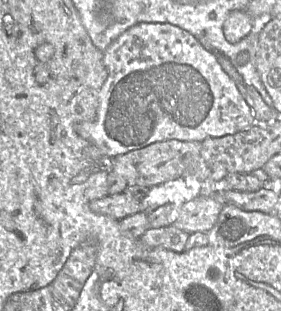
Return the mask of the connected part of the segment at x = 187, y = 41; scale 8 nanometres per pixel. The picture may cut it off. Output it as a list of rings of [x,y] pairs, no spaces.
[[[170,23],[136,24],[118,36],[105,49],[105,51],[103,51],[103,57],[108,75],[99,91],[99,104],[96,118],[93,121],[81,122],[77,124],[75,129],[81,137],[96,145],[106,160],[126,154],[133,150],[141,149],[152,143],[165,140],[202,142],[207,138],[223,137],[225,135],[235,134],[251,127],[256,123],[253,111],[242,97],[229,75],[223,70],[222,66],[215,57],[215,53],[211,50],[205,49],[195,36],[178,26]]]

